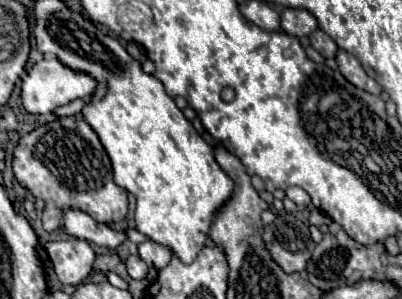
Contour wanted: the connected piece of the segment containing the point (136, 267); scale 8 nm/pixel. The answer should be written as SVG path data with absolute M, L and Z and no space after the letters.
M138 255L127 257L126 269L133 279L145 279L145 275L147 275L147 263Z

